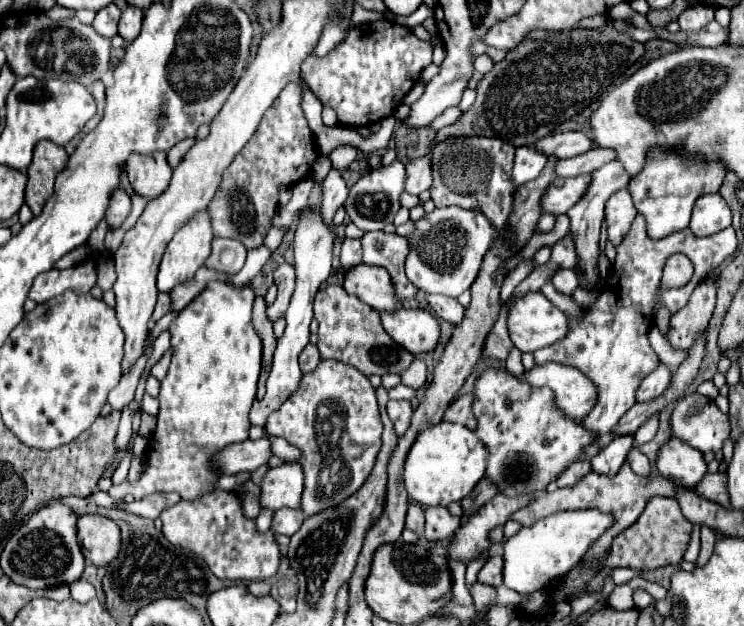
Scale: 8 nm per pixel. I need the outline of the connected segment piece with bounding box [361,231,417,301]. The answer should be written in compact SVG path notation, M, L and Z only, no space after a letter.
M373 231L361 237L363 245L363 263L379 265L389 271L395 283L395 293L401 301L415 297L417 289L407 279L403 259L407 257L407 237L399 237L397 233Z

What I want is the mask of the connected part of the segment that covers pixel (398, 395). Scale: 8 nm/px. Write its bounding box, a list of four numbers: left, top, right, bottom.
[389,383,415,399]

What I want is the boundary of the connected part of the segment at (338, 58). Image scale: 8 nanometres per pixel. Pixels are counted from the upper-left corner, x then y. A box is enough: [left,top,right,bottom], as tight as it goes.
[301,19,433,127]

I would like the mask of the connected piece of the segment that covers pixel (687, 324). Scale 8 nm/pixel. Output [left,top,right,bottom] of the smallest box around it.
[667,277,717,349]

